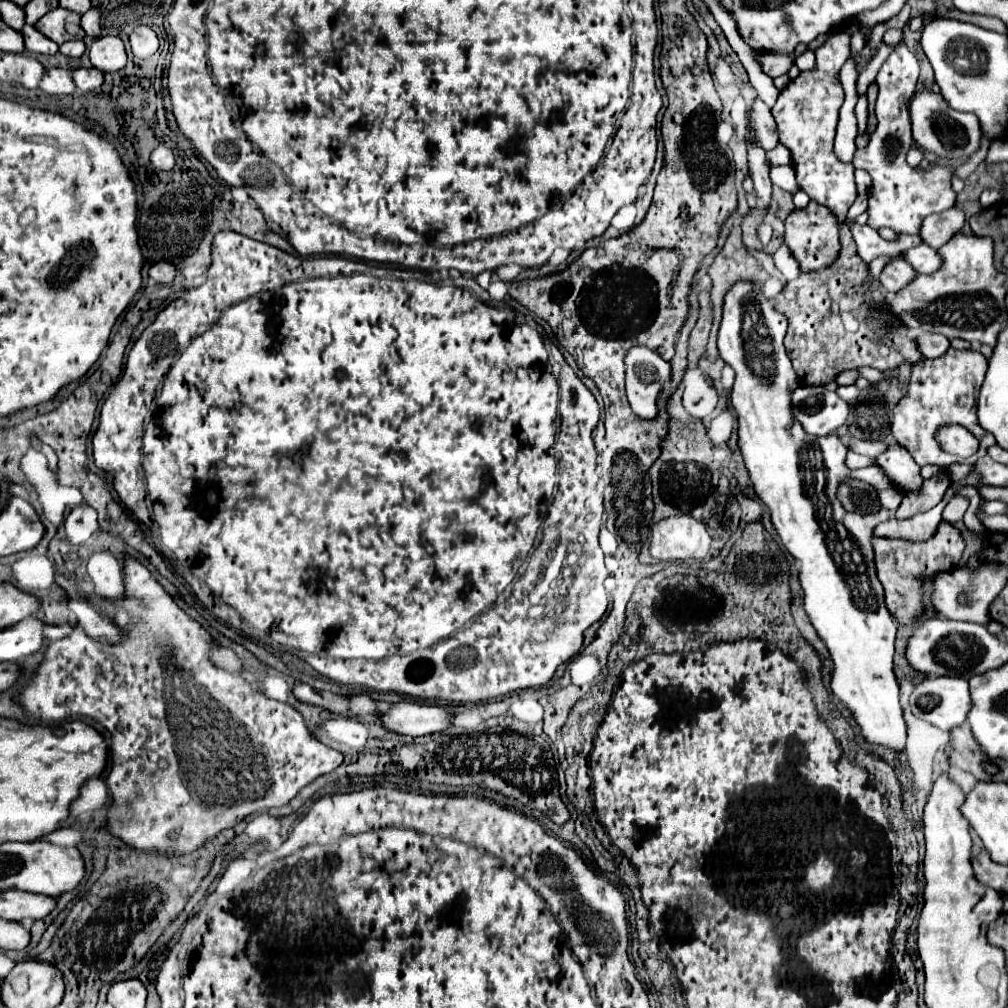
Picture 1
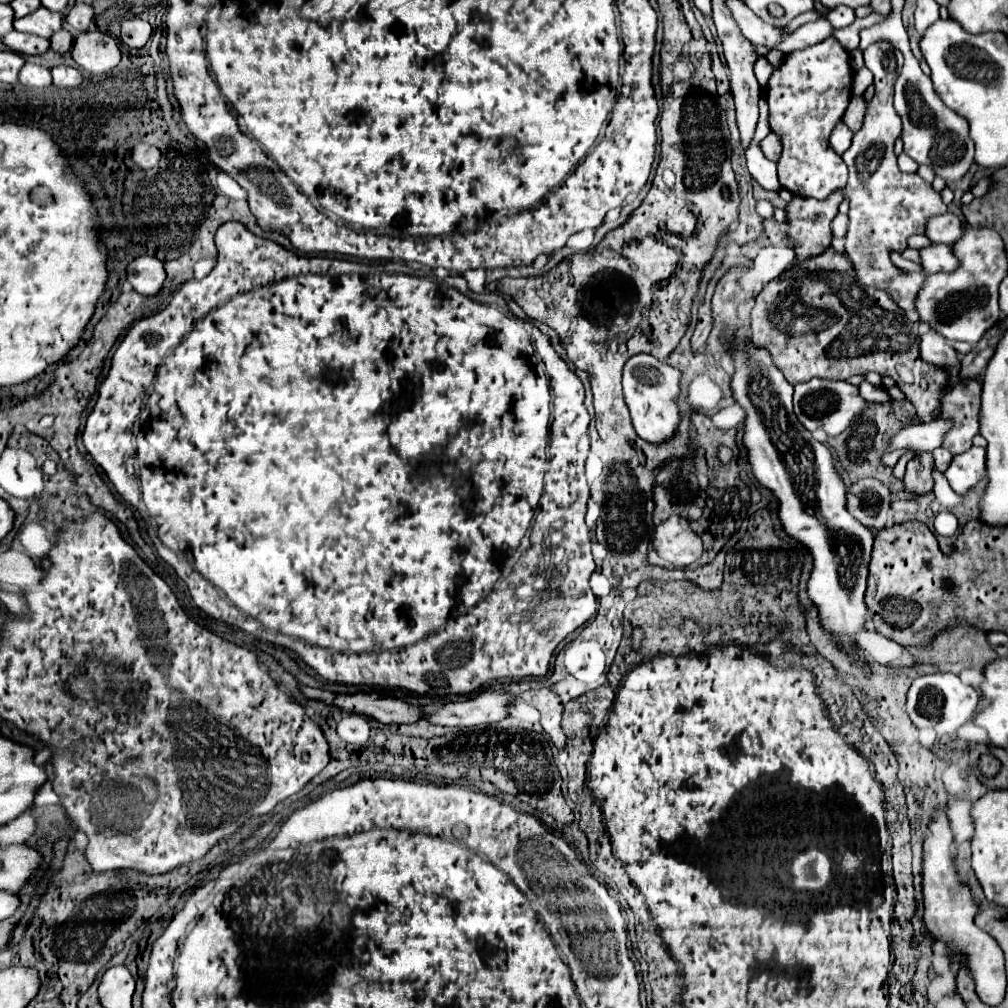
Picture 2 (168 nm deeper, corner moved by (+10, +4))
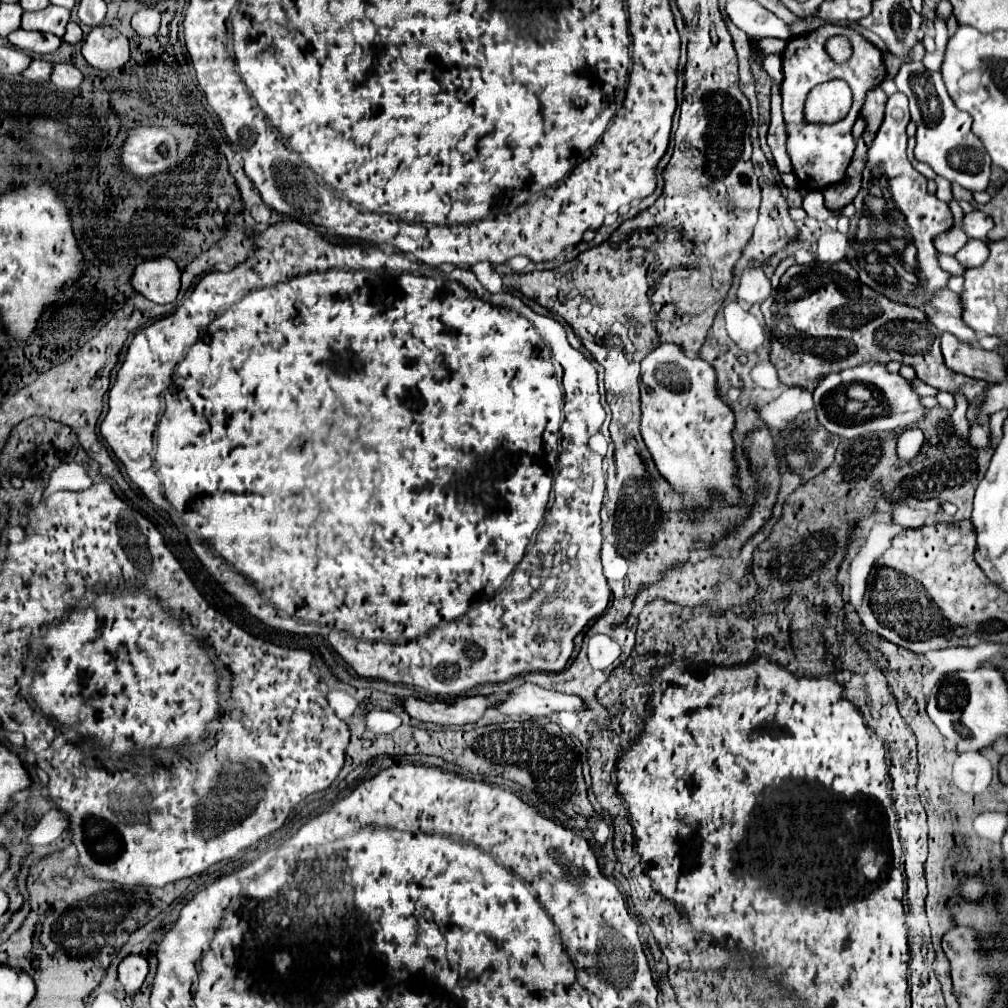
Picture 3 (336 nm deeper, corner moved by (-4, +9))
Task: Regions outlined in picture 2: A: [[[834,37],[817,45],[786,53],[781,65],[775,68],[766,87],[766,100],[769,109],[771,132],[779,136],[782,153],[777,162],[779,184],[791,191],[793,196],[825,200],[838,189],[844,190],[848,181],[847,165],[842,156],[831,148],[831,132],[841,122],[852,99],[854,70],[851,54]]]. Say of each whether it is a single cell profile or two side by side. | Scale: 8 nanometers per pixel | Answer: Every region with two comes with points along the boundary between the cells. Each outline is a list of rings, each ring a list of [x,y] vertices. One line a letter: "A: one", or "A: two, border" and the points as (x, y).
A: one

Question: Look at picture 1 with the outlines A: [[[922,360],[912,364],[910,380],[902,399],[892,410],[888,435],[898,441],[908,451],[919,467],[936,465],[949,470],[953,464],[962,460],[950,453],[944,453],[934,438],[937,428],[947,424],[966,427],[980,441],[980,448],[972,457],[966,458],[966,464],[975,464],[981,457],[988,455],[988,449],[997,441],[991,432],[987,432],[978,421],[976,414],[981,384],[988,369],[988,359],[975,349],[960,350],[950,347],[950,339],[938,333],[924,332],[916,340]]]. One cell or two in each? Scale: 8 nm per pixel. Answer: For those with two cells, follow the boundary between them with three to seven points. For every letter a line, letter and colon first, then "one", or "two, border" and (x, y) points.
A: two, border (950, 347), (940, 356), (922, 358)

